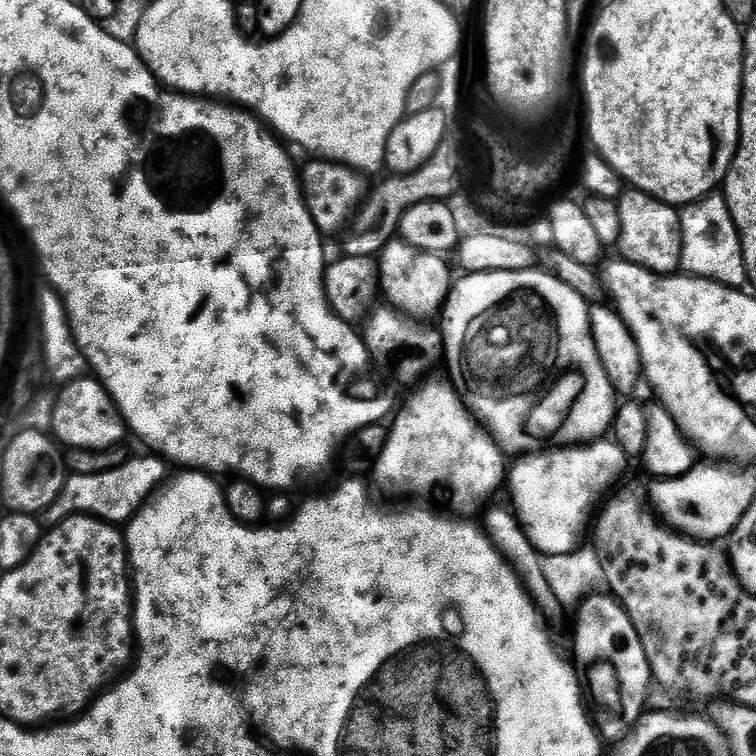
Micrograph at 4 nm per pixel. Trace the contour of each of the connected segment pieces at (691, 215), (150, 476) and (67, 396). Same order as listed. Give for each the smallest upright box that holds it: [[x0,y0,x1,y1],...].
[[680,194,748,289],[42,455,169,528],[50,378,126,452]]

